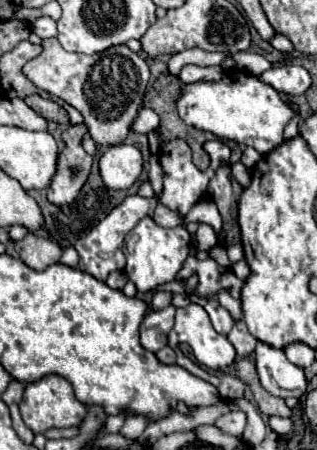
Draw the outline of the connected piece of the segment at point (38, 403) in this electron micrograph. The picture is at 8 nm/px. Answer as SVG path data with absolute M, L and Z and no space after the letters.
M46 375L34 383L28 383L24 389L24 399L20 403L20 413L24 423L34 433L44 433L52 427L76 427L86 417L86 405L82 405L72 391L72 385L60 375Z

